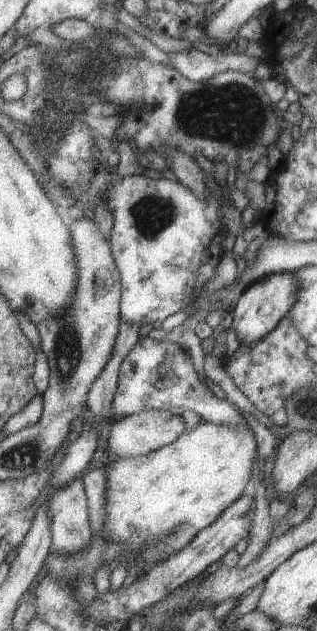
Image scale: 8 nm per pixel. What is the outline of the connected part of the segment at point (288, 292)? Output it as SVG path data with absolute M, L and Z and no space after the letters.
M292 272L272 273L248 286L238 299L234 309L232 328L238 341L246 343L246 345L254 345L262 337L266 337L270 331L273 331L297 302L298 288L297 279Z

